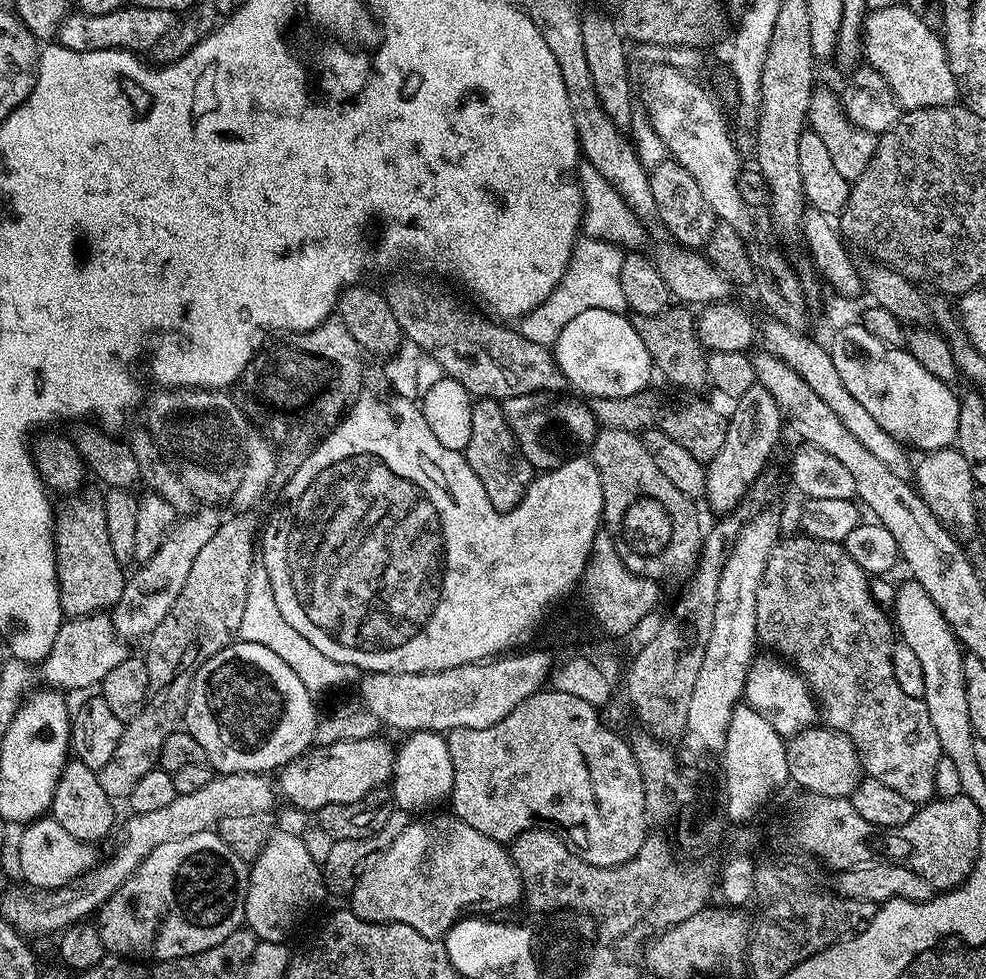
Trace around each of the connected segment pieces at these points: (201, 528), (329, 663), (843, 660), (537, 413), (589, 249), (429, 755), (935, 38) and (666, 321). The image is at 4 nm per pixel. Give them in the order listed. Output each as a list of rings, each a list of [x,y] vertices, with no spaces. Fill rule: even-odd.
[[[206,506],[181,517],[164,539],[162,546],[147,562],[141,563],[133,575],[125,579],[122,597],[111,609],[110,619],[118,636],[124,640],[130,638],[143,639],[157,628],[170,608],[174,606],[182,588],[186,584],[187,575],[198,558],[199,551],[219,530],[222,523],[221,509],[216,506]]]
[[[254,566],[250,570],[239,639],[258,642],[258,646],[266,646],[266,650],[278,654],[278,658],[282,658],[282,662],[286,662],[286,666],[298,674],[302,686],[306,686],[306,690],[313,694],[324,692],[327,688],[336,688],[339,684],[355,685],[362,676],[360,669],[334,662],[334,658],[326,658],[322,650],[314,650],[314,646],[310,646],[310,642],[306,642],[306,638],[302,638],[302,634],[298,634],[298,630],[294,630],[286,618],[282,618],[282,610],[278,610],[278,602],[274,602],[274,590],[270,590],[270,578],[262,566]]]
[[[795,535],[790,537],[789,540],[784,538],[776,543],[772,547],[770,558],[766,562],[766,570],[762,574],[762,582],[758,586],[758,602],[756,603],[757,641],[763,647],[764,644],[768,647],[765,649],[779,654],[800,673],[800,677],[808,683],[808,688],[812,691],[812,698],[816,702],[819,719],[833,732],[841,732],[843,736],[850,740],[860,756],[860,767],[867,775],[874,777],[878,782],[883,782],[886,786],[891,786],[893,790],[898,790],[898,794],[903,794],[906,798],[910,798],[910,802],[923,806],[936,796],[934,769],[938,766],[938,758],[942,755],[940,743],[938,742],[938,733],[934,731],[934,726],[930,722],[930,712],[926,710],[923,699],[910,698],[910,694],[906,694],[906,690],[900,688],[900,683],[894,674],[892,666],[894,628],[890,623],[889,617],[888,620],[884,617],[885,609],[877,604],[876,599],[872,596],[870,576],[858,566],[857,562],[854,562],[854,559],[850,558],[843,543],[835,544],[825,540],[816,540],[813,536]]]
[[[535,392],[509,396],[503,401],[506,422],[533,470],[551,470],[559,468],[566,458],[577,455],[579,448],[591,449],[592,440],[598,431],[594,414],[587,403],[579,404],[571,400],[568,394]]]
[[[577,239],[570,254],[570,262],[554,290],[536,307],[518,321],[522,338],[538,346],[548,348],[555,344],[564,326],[586,310],[610,310],[619,313],[629,311],[626,294],[622,291],[622,258],[626,252],[621,245],[608,240]]]
[[[424,729],[409,733],[396,750],[396,764],[393,768],[393,803],[410,814],[426,814],[432,807],[444,803],[453,790],[453,763],[447,739],[436,732]]]
[[[904,2],[869,11],[862,29],[862,56],[867,67],[888,83],[901,109],[951,105],[957,99],[956,79],[950,70],[943,39],[922,22]]]
[[[674,304],[657,315],[634,314],[631,321],[644,341],[659,375],[661,373],[668,381],[686,390],[707,389],[708,359],[696,332],[695,315],[689,307]]]

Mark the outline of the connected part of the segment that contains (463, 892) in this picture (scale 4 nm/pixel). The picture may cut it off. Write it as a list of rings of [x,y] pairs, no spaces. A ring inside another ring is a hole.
[[[454,814],[434,815],[413,819],[408,828],[394,838],[392,845],[369,863],[368,869],[360,875],[358,886],[350,894],[350,911],[355,916],[375,924],[405,924],[418,930],[418,934],[440,938],[467,912],[496,914],[492,912],[508,908],[521,899],[520,875],[509,849],[501,841],[478,834],[474,826],[466,826],[466,822]]]

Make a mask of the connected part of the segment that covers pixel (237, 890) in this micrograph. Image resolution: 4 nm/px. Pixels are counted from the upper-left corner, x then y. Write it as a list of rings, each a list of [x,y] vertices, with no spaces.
[[[212,830],[158,846],[100,909],[98,927],[105,949],[121,958],[155,962],[193,956],[218,946],[244,924],[249,871],[246,861],[238,858]]]

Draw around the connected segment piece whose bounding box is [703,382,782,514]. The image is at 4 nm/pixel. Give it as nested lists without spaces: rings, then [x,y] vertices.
[[[758,382],[746,394],[742,394],[732,405],[732,416],[727,417],[728,429],[726,430],[726,442],[722,442],[722,450],[714,454],[712,460],[706,464],[706,486],[704,487],[703,499],[708,500],[708,504],[716,514],[731,514],[741,507],[742,501],[747,497],[753,484],[761,479],[764,467],[768,464],[768,459],[772,456],[772,451],[776,448],[776,443],[780,440],[780,428],[782,429],[782,417],[778,410],[778,402],[770,398],[767,390]]]

